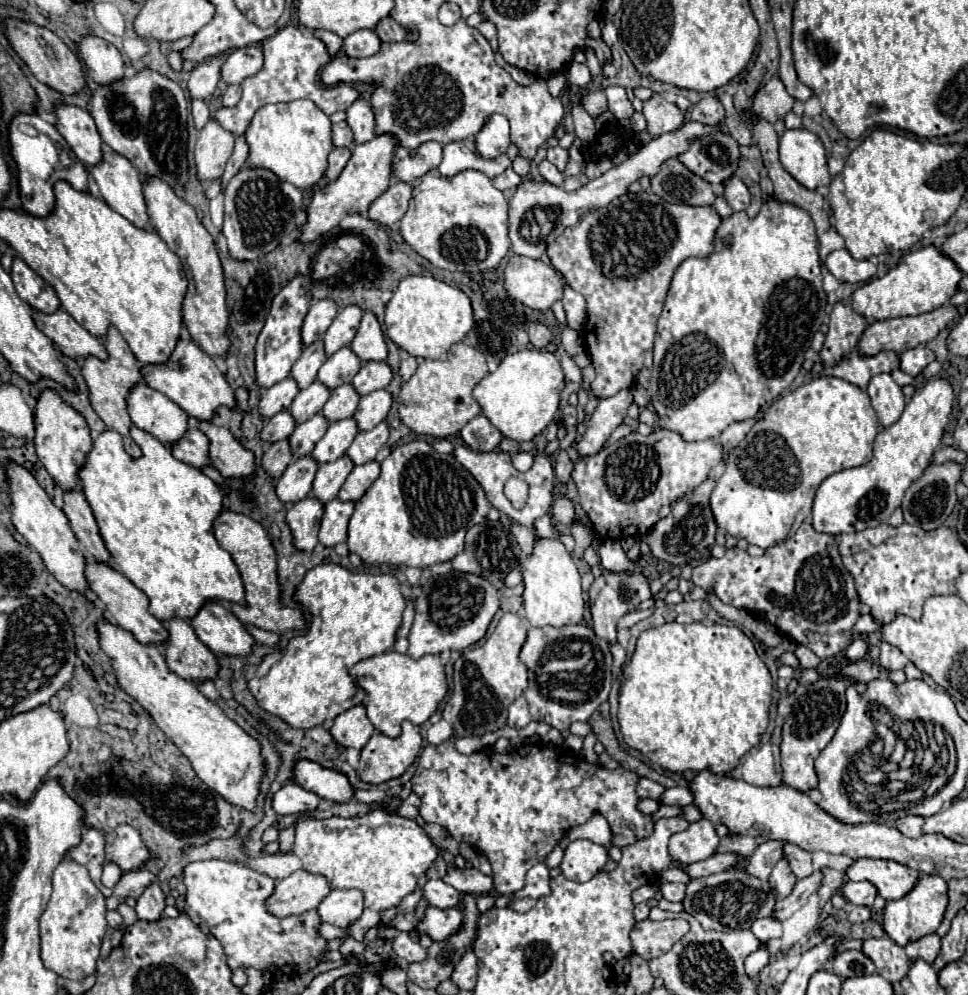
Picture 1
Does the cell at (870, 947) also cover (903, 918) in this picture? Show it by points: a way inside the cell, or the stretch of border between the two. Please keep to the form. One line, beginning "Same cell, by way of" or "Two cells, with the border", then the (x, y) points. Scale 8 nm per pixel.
Two cells, with the border (886, 935), (896, 945), (906, 946), (909, 942), (915, 942), (919, 938), (936, 933)

